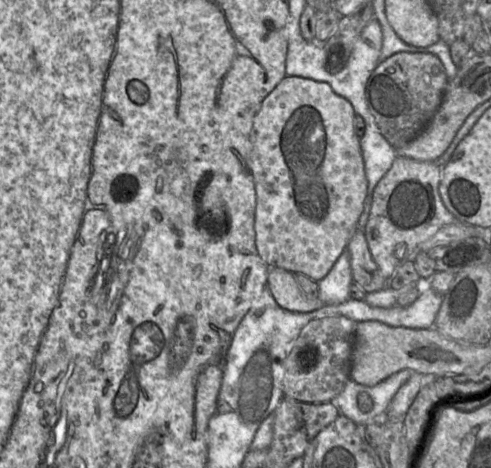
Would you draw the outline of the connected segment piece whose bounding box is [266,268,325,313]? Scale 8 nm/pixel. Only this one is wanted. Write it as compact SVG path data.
M270 268L267 286L276 303L283 309L308 313L325 306L317 297L309 299L300 289L295 274L282 268Z

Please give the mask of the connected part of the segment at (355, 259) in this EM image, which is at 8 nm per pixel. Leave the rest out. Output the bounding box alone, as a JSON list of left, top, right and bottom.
[346,228,388,293]

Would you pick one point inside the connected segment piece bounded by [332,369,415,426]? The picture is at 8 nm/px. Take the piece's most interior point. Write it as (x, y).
(361, 404)

